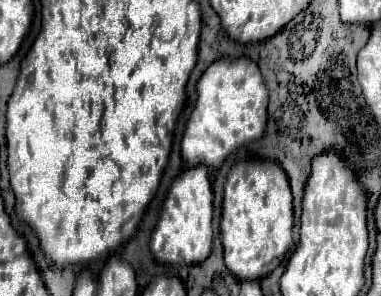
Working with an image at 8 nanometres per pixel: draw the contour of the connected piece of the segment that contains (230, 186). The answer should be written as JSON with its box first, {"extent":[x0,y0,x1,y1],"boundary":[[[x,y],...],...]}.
{"extent":[220,160,294,280],"boundary":[[[270,160],[236,162],[224,184],[220,222],[226,268],[238,280],[262,280],[284,260],[290,246],[294,248],[292,226],[292,192],[284,170]]]}

